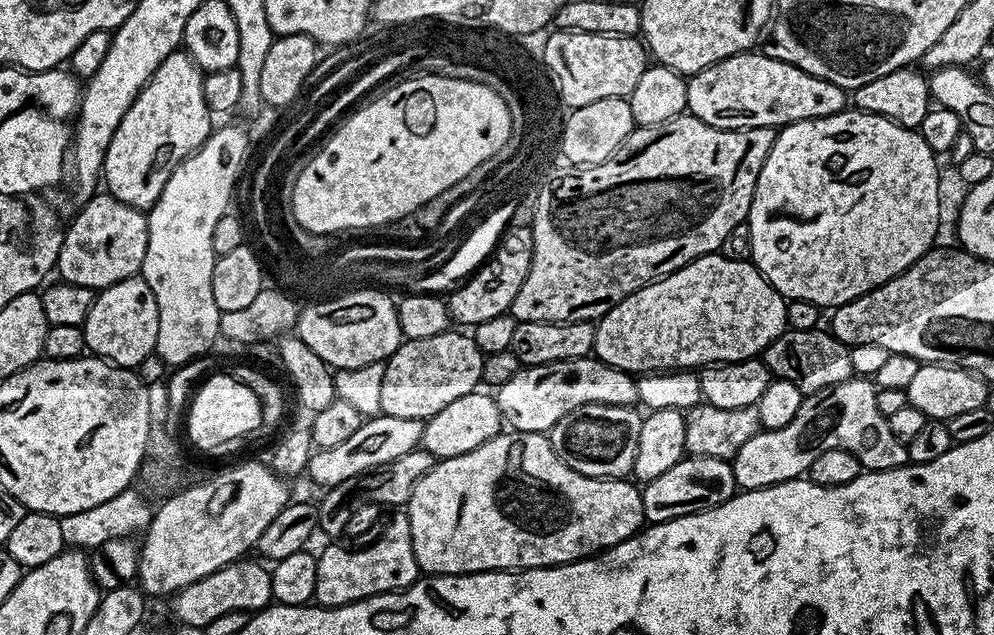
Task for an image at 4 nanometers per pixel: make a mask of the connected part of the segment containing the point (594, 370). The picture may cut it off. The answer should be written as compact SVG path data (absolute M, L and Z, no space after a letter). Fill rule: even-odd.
M592 356L570 358L562 362L550 362L542 366L529 364L521 367L510 382L495 389L498 410L505 425L518 432L551 433L553 426L570 410L587 404L606 406L632 406L638 401L637 377L631 372L623 372L609 364L603 364Z

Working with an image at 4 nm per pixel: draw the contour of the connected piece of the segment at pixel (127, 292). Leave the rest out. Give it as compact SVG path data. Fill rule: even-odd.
M137 274L96 292L90 314L83 324L84 347L91 355L117 364L120 368L139 369L142 358L153 355L158 338L158 302L154 290Z

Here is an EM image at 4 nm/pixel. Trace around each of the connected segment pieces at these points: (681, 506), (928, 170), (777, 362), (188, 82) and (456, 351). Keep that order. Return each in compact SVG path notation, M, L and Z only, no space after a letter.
M685 455L666 474L658 474L658 478L647 481L642 488L642 506L644 518L649 525L661 524L674 518L682 518L686 514L698 514L702 510L717 508L738 489L731 463L709 456Z
M845 110L834 114L833 116L819 116L817 120L799 120L793 124L785 124L776 133L776 141L774 146L770 146L770 150L766 154L766 162L762 166L762 170L758 174L758 182L754 186L754 198L750 202L750 210L748 211L748 219L746 221L750 230L750 242L752 243L752 258L751 263L756 265L756 269L760 271L764 279L780 293L781 296L788 300L805 300L806 302L814 302L821 306L839 306L849 304L854 298L858 298L867 292L873 292L878 286L882 286L888 280L893 280L895 276L901 276L907 268L910 267L915 260L921 260L924 253L933 247L932 239L936 236L936 231L940 228L940 168L936 165L938 160L937 153L933 152L932 148L926 141L920 137L919 131L911 128L903 128L898 126L892 120L887 120L881 116L875 116L869 112L858 112L855 110Z
M819 327L810 330L785 330L768 343L762 359L775 379L794 382L794 386L798 386L798 390L806 394L826 390L830 386L838 386L838 382L853 379L849 345L843 344L831 331L820 331Z
M177 50L154 70L150 82L138 94L138 98L126 110L126 118L118 122L114 130L114 138L110 138L110 146L104 152L104 167L102 169L102 184L107 195L118 198L118 202L126 202L141 210L151 209L156 199L162 194L166 182L170 182L170 174L181 164L187 156L197 152L208 141L214 131L213 113L208 111L206 102L202 98L200 81L202 73L196 64L183 50Z
M455 330L434 334L434 338L404 340L384 364L381 413L394 418L429 420L438 410L450 406L454 398L462 398L462 394L470 394L481 387L484 358L485 353L471 335L464 333L463 336Z

